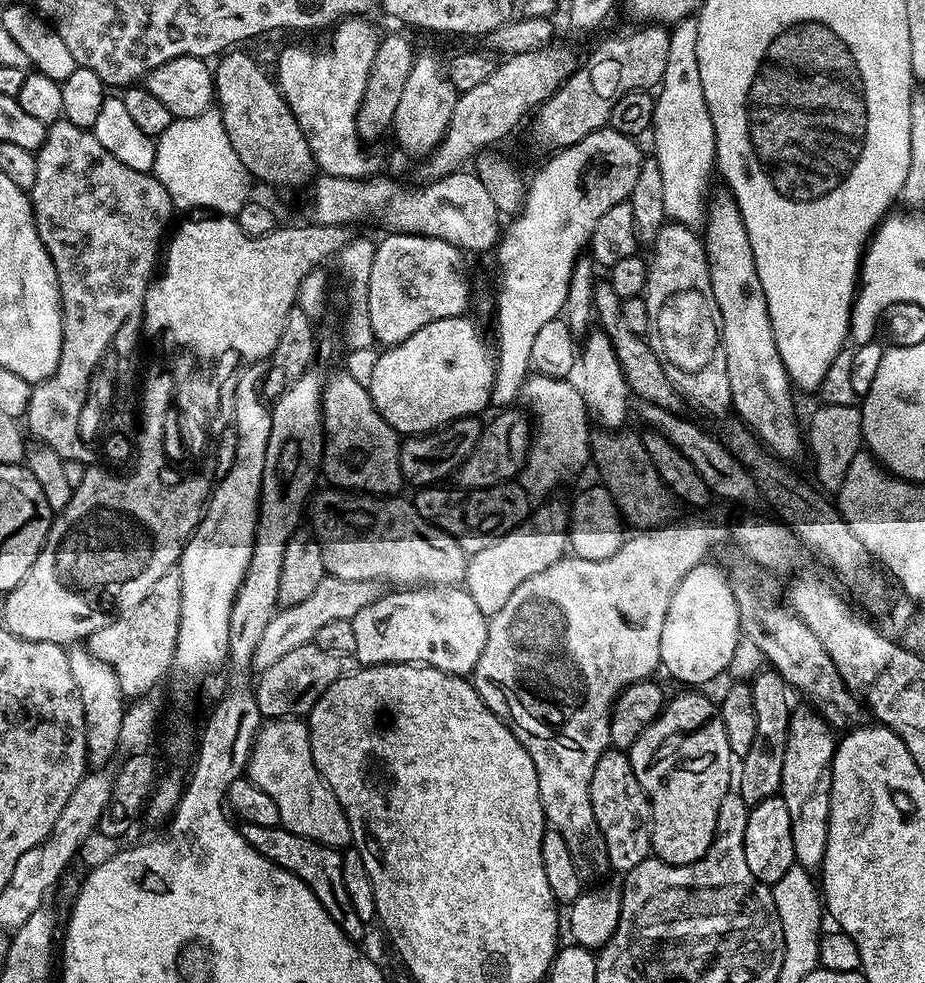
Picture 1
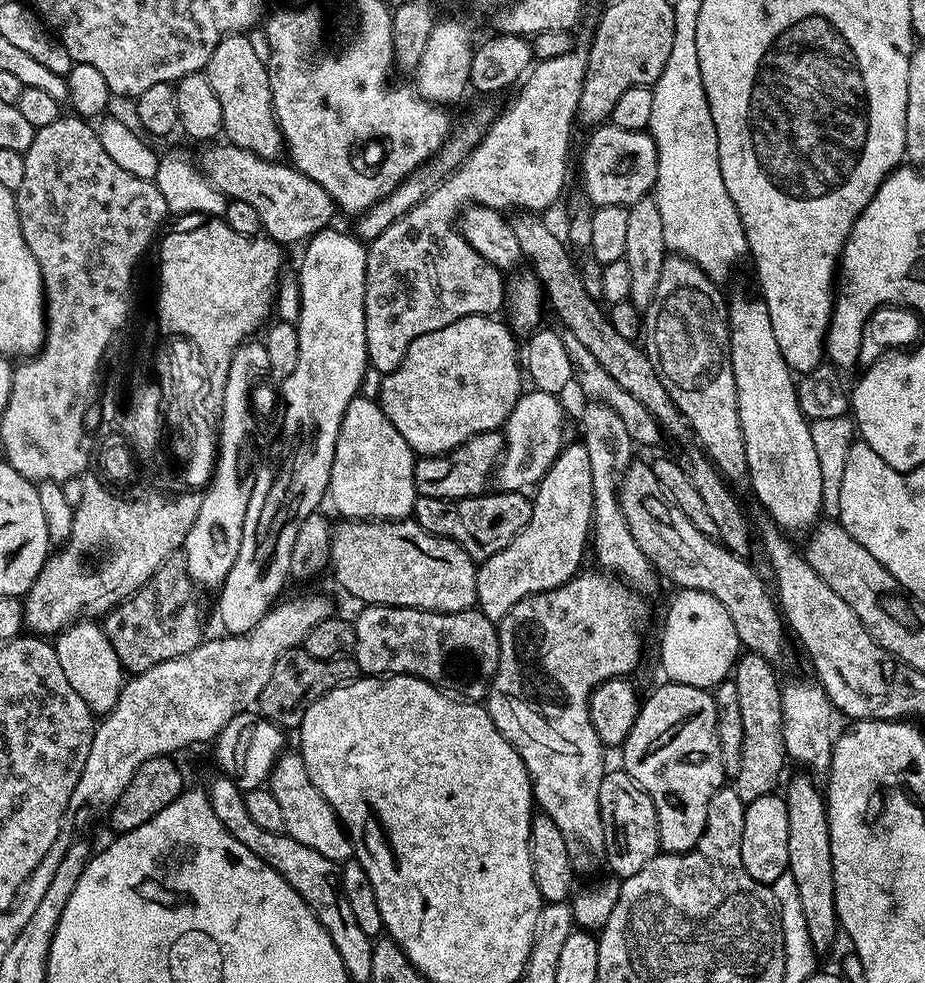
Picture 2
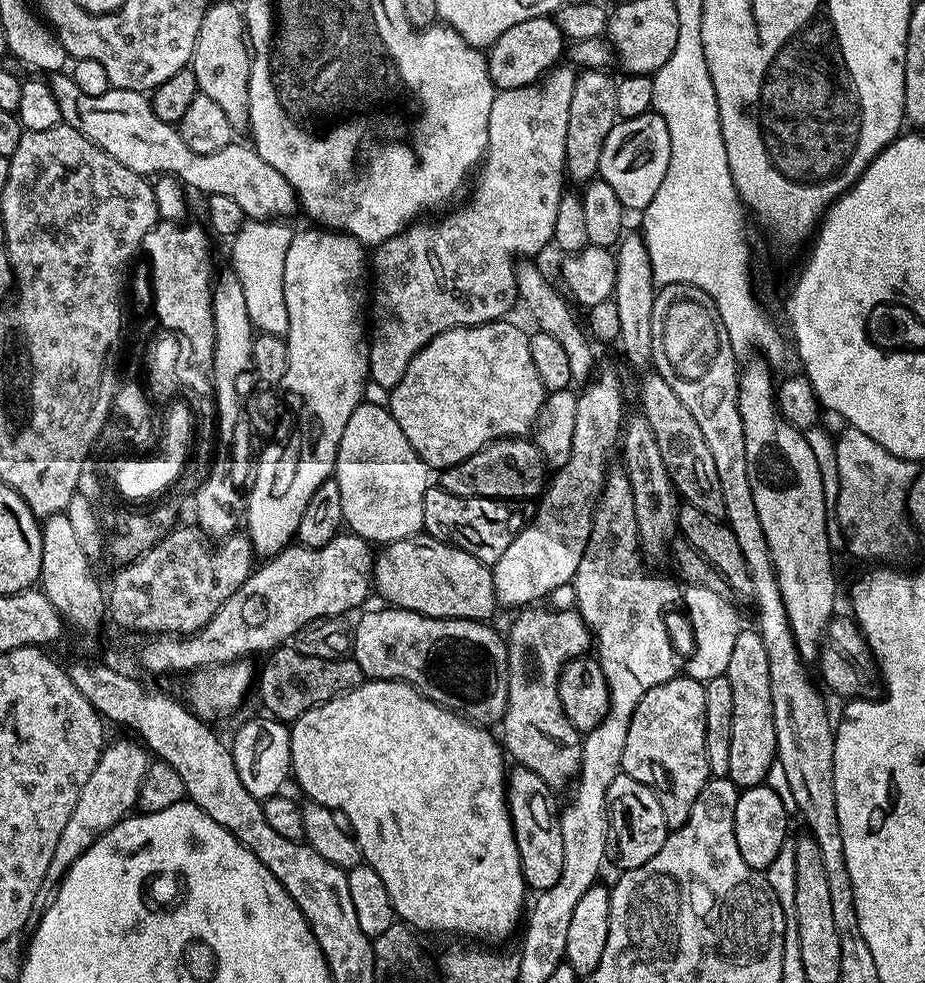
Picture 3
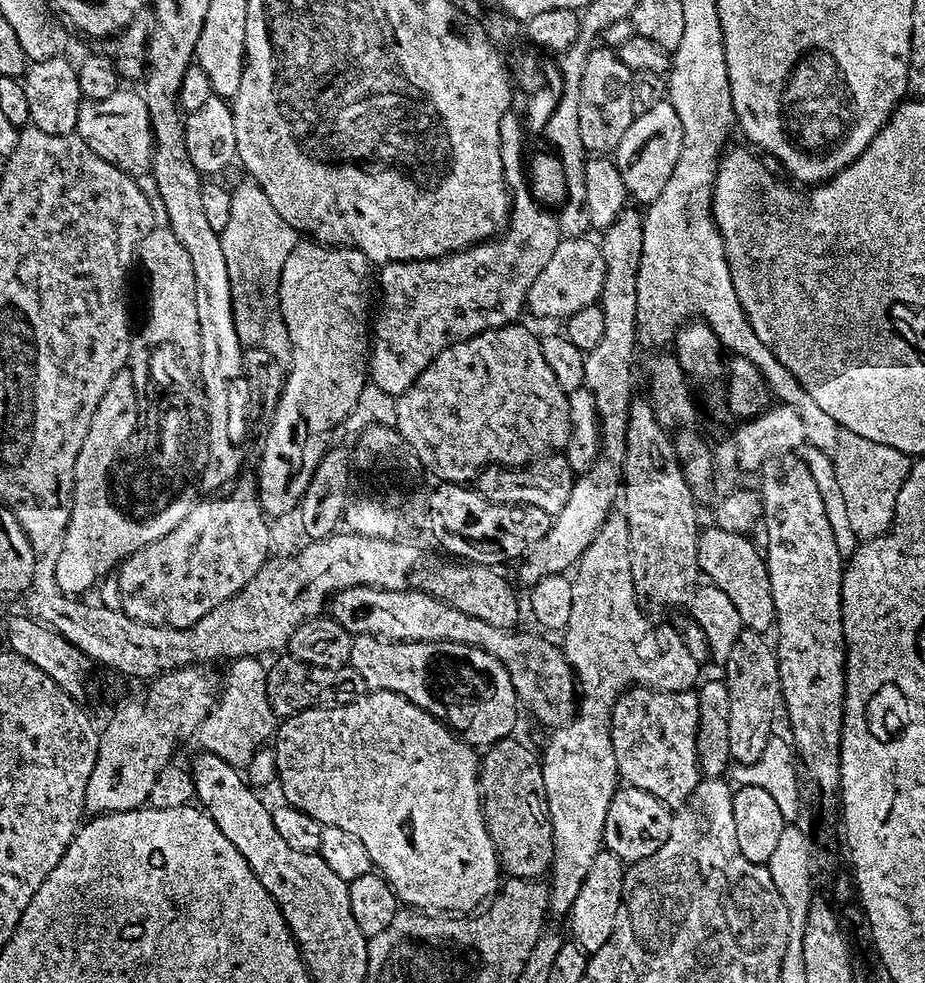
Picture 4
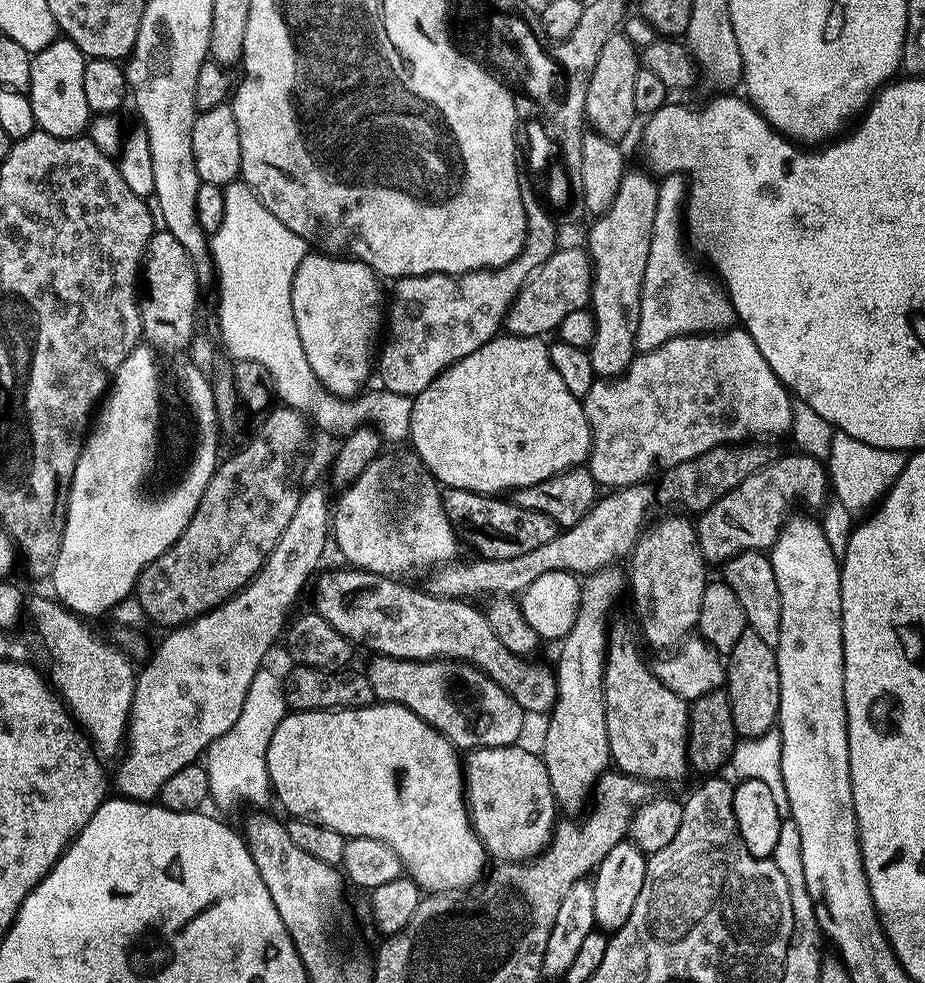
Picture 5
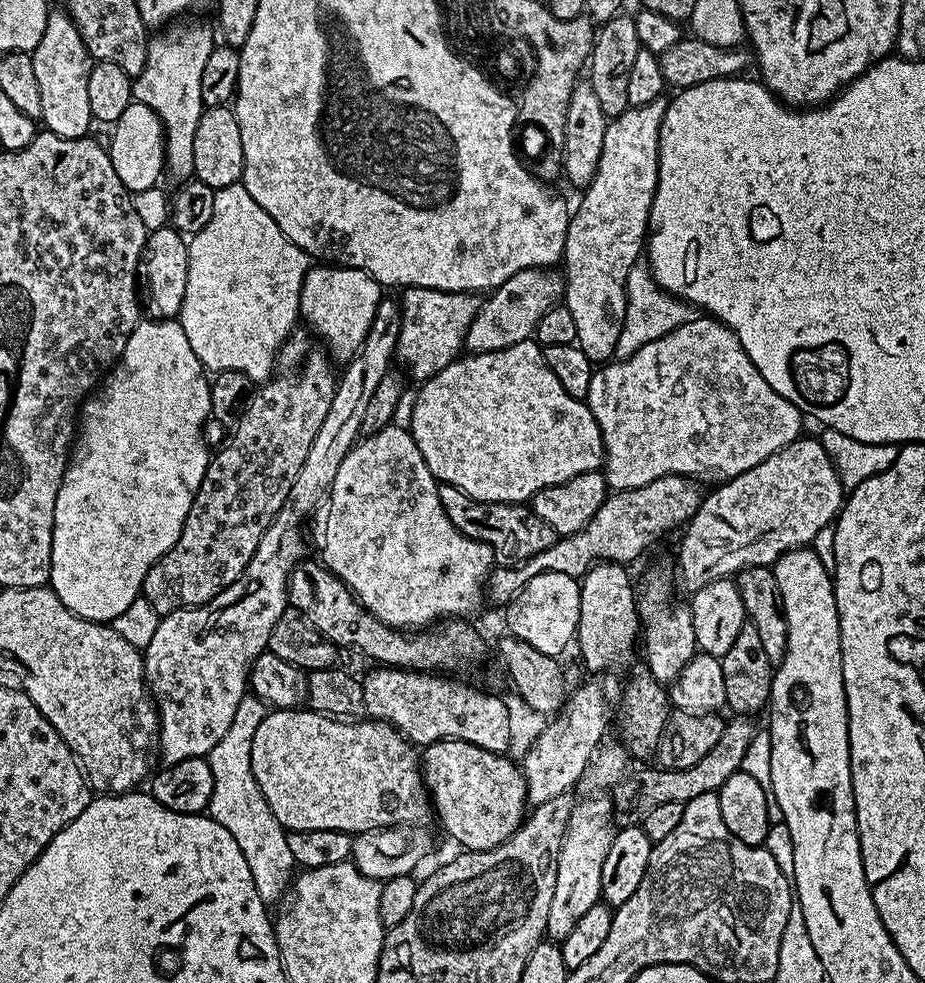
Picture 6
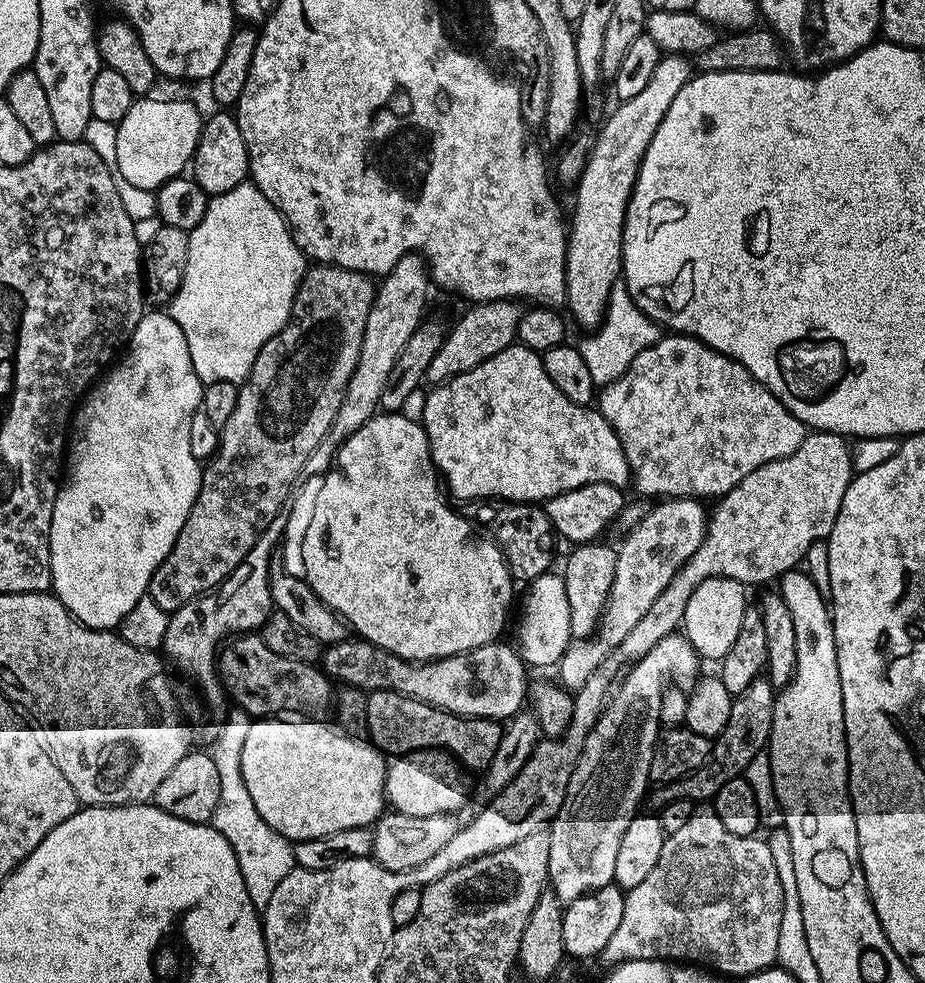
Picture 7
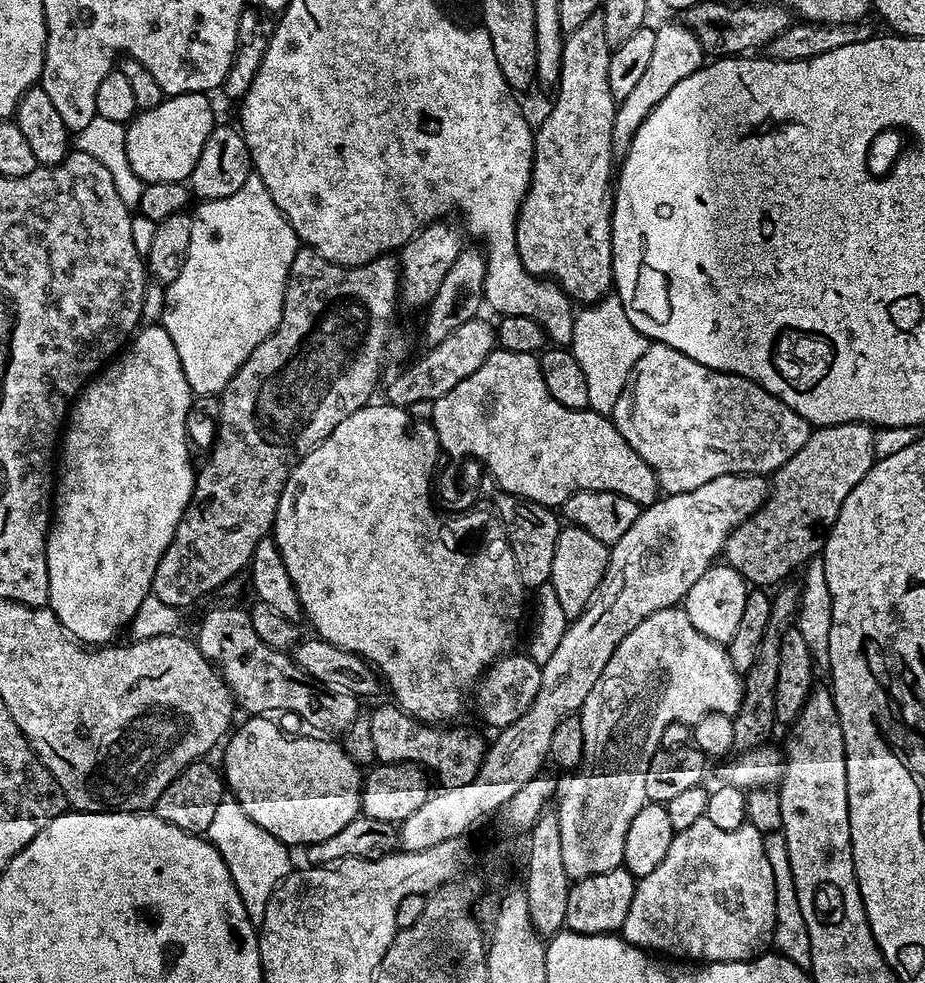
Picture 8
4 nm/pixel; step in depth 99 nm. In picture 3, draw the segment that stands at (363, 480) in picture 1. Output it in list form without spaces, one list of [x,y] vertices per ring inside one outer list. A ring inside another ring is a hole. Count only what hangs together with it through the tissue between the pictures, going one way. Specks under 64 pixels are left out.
[[[361,402],[354,410],[354,414],[350,414],[350,422],[346,422],[346,430],[342,430],[342,442],[336,451],[334,479],[341,495],[341,514],[347,531],[351,535],[362,537],[363,540],[369,541],[373,545],[380,544],[379,546],[387,546],[399,540],[410,538],[411,536],[421,535],[424,532],[424,499],[430,487],[428,475],[430,475],[428,465],[425,464],[424,460],[414,450],[414,446],[410,446],[406,434],[402,434],[402,426],[398,426],[398,422],[394,422],[392,413],[388,411],[387,407]]]

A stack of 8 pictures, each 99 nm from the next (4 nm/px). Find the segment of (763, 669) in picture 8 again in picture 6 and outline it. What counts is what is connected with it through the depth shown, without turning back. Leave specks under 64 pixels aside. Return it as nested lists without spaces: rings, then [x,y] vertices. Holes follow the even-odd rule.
[[[736,716],[729,719],[722,730],[722,738],[718,738],[718,746],[714,746],[714,750],[710,750],[710,754],[706,754],[706,758],[702,758],[702,762],[694,762],[694,766],[686,766],[685,768],[673,768],[671,766],[663,766],[664,768],[644,768],[641,772],[636,772],[632,777],[621,779],[614,788],[614,808],[617,813],[620,812],[625,816],[625,821],[640,822],[643,821],[646,814],[650,814],[650,810],[654,810],[654,806],[662,806],[662,802],[682,802],[687,804],[689,800],[698,798],[698,794],[710,794],[711,792],[719,793],[720,787],[726,782],[726,778],[730,778],[730,774],[740,771],[742,766],[742,758],[746,758],[746,750],[750,750],[750,742],[755,738],[758,731],[757,725],[752,725],[753,721],[747,716]]]

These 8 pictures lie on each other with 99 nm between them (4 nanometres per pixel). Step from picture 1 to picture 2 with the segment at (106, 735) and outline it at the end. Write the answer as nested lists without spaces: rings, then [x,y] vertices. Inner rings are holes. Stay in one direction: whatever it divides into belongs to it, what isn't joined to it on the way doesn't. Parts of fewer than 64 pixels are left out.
[[[92,620],[80,621],[57,633],[52,645],[58,654],[58,664],[62,667],[66,680],[74,687],[78,696],[87,702],[88,709],[93,714],[107,714],[111,711],[117,704],[126,674],[103,627]]]

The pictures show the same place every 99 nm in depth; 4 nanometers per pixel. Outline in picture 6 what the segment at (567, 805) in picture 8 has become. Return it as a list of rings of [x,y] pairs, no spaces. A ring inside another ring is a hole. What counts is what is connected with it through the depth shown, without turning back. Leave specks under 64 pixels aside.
[[[615,743],[608,749],[605,747],[598,758],[593,759],[584,779],[578,785],[581,800],[579,796],[572,805],[570,822],[566,826],[558,856],[558,882],[554,882],[554,899],[550,902],[548,919],[547,935],[556,942],[565,940],[577,925],[578,918],[582,918],[582,914],[586,914],[590,906],[601,903],[602,900],[602,866],[606,863],[606,854],[610,854],[614,835],[614,800],[610,789],[625,775],[624,763],[630,760],[623,743]]]

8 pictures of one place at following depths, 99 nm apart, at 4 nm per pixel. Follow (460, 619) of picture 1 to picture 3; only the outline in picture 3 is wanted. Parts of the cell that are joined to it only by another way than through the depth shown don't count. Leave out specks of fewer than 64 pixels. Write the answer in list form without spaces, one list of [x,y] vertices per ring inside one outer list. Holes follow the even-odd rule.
[[[380,606],[377,612],[368,612],[360,621],[357,622],[356,628],[352,632],[352,651],[351,659],[358,662],[358,666],[364,671],[365,677],[369,680],[401,680],[403,684],[408,684],[416,688],[428,700],[435,704],[441,704],[449,712],[456,713],[457,716],[464,717],[465,720],[479,724],[481,726],[492,726],[492,723],[504,720],[504,712],[508,709],[508,645],[505,637],[500,636],[491,627],[491,623],[483,620],[439,620],[433,616],[424,616],[420,612],[411,612],[405,608],[394,608],[391,606]]]

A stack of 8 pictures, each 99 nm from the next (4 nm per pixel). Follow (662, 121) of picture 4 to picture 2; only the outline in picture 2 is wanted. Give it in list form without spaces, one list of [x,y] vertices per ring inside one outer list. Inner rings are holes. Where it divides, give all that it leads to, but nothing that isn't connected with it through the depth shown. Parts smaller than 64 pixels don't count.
[[[605,122],[595,129],[596,132],[588,140],[584,148],[584,157],[580,160],[580,172],[584,175],[584,188],[589,201],[593,205],[623,204],[625,206],[638,202],[643,196],[655,189],[658,174],[658,150],[652,133],[645,130],[622,130],[622,126],[614,126]]]

